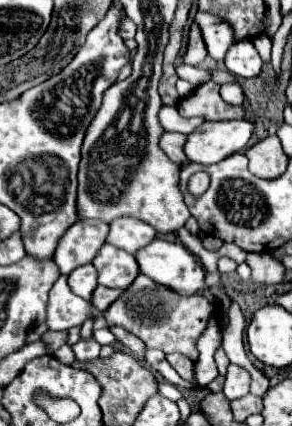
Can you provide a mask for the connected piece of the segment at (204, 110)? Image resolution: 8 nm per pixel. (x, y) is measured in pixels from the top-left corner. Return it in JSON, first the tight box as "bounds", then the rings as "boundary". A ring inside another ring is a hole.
{"bounds":[178,81,246,121],"boundary":[[[214,81],[202,83],[190,97],[178,101],[178,113],[182,117],[204,117],[204,121],[228,121],[242,119],[246,111],[242,105],[230,105],[222,101],[218,85]]]}

